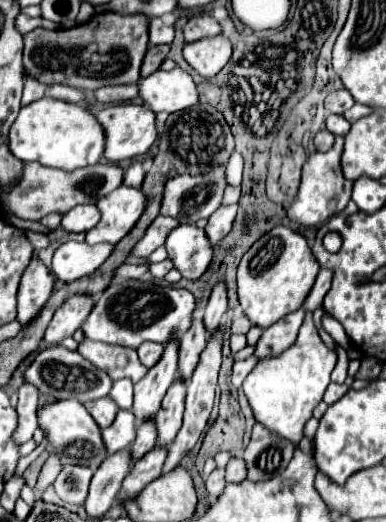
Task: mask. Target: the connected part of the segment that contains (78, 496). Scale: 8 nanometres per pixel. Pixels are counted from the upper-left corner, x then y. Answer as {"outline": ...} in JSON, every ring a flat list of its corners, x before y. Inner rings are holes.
{"outline":[[65,464,55,478,55,492,71,504,83,504,87,498,87,488,93,472,87,466,77,466,77,464]]}

